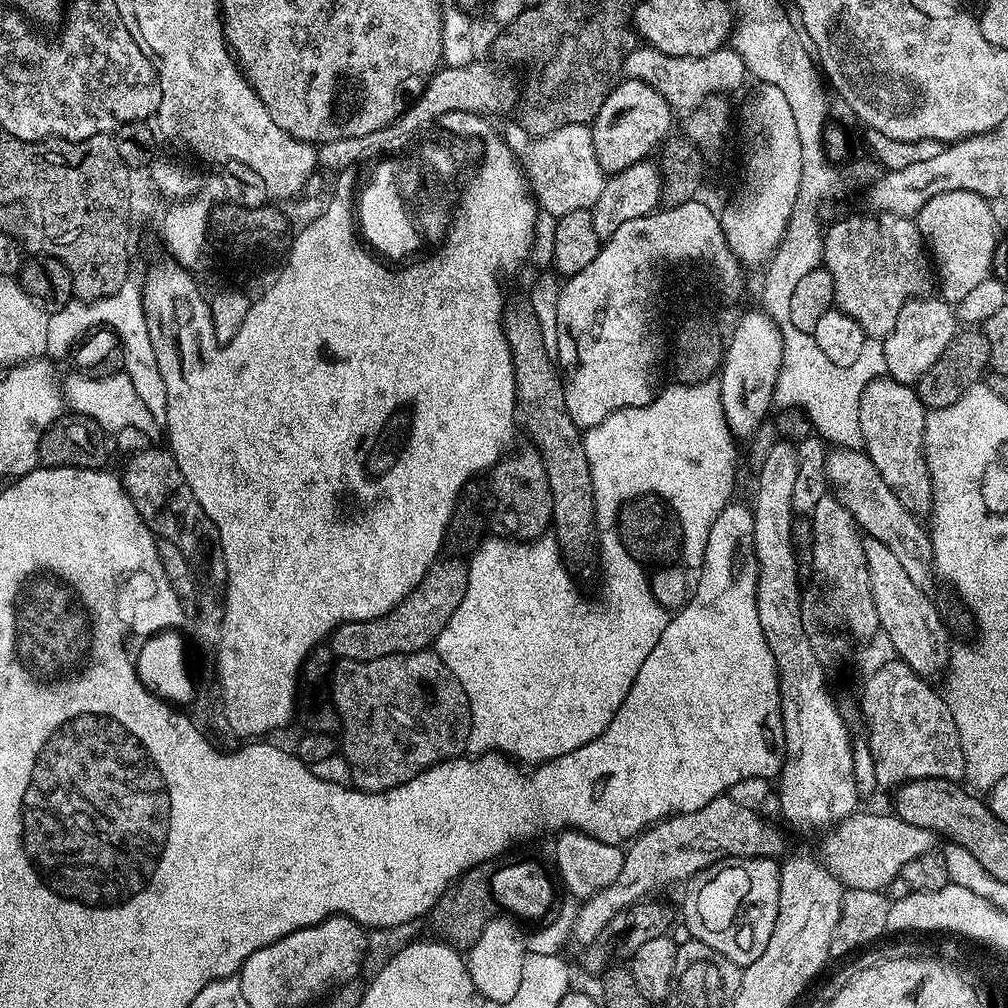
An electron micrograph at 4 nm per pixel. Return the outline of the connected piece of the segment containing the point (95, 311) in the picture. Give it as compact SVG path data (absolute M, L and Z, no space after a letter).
M128 279L122 287L112 296L103 296L102 299L87 301L79 298L74 298L68 301L65 305L61 305L56 313L53 311L47 320L46 326L46 352L45 355L54 362L61 362L67 355L68 357L75 351L75 346L89 332L97 327L110 328L117 336L119 343L122 345L123 351L126 350L124 356L124 370L134 385L134 390L137 391L138 398L148 407L150 414L154 415L156 421L164 423L166 416L166 408L168 402L166 400L166 382L162 380L161 371L158 370L156 364L156 356L153 354L153 346L149 338L149 327L147 326L146 318L144 317L143 309L143 291L139 281Z

